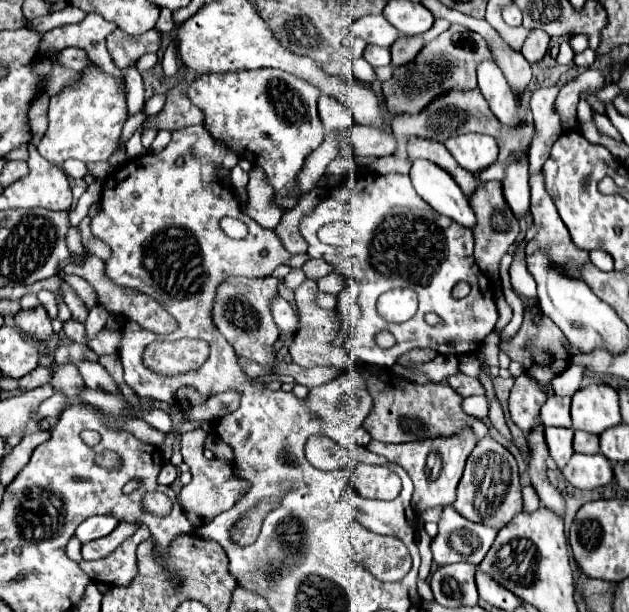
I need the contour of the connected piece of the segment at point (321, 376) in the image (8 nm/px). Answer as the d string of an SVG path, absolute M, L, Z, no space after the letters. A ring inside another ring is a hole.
M229 276L225 282L219 284L217 294L215 294L215 302L213 302L213 310L211 310L211 318L213 324L217 326L217 330L225 336L225 340L233 346L233 350L239 356L245 356L247 360L257 362L259 366L263 366L265 370L271 372L283 372L283 374L291 374L299 384L313 388L313 386L321 386L329 380L333 380L339 372L337 370L329 370L329 368L311 368L311 370L301 370L297 364L287 364L285 360L281 360L275 354L275 342L281 334L279 326L273 322L271 312L269 312L269 298L277 292L279 280L273 276L265 276L265 278L245 278L245 276Z

